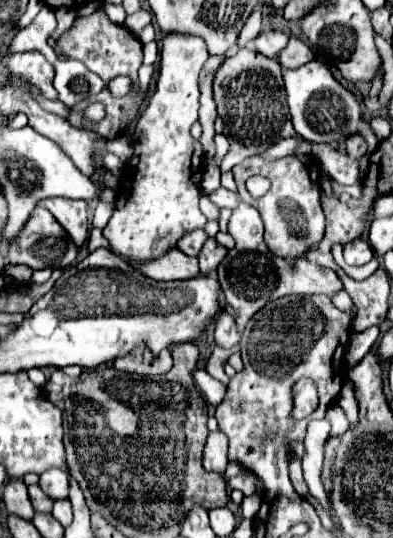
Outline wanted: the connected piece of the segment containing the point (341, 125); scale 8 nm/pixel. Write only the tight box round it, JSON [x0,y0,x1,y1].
[283,60,375,144]

